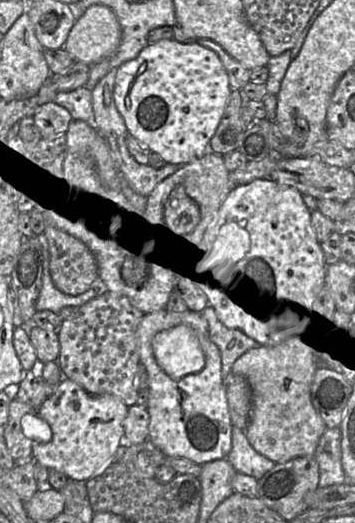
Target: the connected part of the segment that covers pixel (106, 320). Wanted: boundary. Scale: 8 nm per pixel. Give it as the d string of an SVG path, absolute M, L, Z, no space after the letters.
M111 291L81 305L75 315L63 319L58 328L60 354L57 362L63 377L76 382L90 394L114 395L128 407L136 404L139 395L138 368L141 364L137 329L143 316L144 313L134 307L126 296Z

